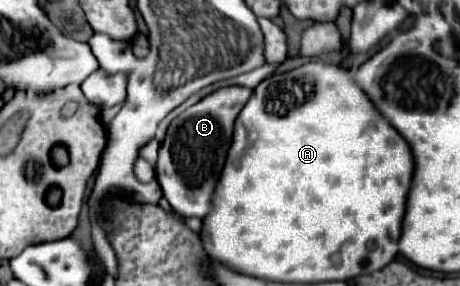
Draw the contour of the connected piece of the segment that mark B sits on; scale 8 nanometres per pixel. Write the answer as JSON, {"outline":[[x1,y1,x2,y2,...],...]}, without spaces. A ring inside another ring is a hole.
{"outline":[[245,86,221,88,209,96,205,96,195,106,187,108,167,130,167,136,159,150,157,160,157,182,163,190,163,196,171,204,171,208,189,218,205,218,211,208,213,190,221,176,231,140,233,140,233,124,239,116,239,110,247,104,253,90],[229,136,229,138,227,138]]}

